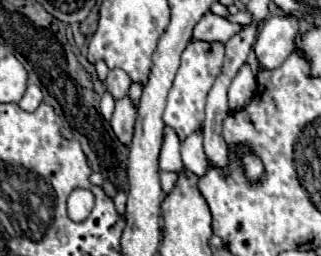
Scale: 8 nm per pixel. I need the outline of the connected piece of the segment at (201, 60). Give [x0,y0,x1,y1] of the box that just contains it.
[163,40,225,140]

